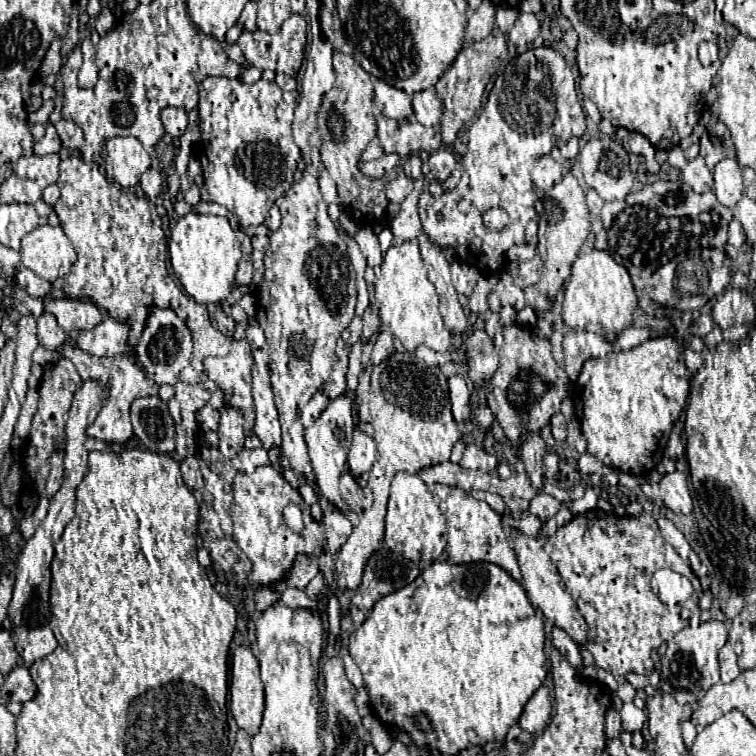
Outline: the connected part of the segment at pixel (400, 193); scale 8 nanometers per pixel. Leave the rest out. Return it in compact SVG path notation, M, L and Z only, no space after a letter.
M400 175L396 177L394 181L390 181L386 185L386 197L392 201L392 203L402 203L410 193L412 193L414 185L412 185L412 179Z

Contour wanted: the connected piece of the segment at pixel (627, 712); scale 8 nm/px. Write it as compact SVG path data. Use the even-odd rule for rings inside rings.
M633 702L623 703L619 711L622 721L622 729L632 733L632 731L642 731L647 725L646 713L643 709L637 708Z

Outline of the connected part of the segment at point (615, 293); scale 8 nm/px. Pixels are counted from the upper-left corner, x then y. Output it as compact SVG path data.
M580 251L576 263L572 265L572 275L566 283L566 295L562 303L564 323L572 329L584 329L602 335L606 341L614 341L620 331L632 325L632 313L636 307L638 299L628 271L604 251Z

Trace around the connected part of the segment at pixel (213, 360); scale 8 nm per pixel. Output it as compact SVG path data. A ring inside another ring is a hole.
M232 339L232 349L226 357L208 357L204 373L224 393L226 405L244 413L244 431L252 435L255 411L252 403L252 351L246 339Z

